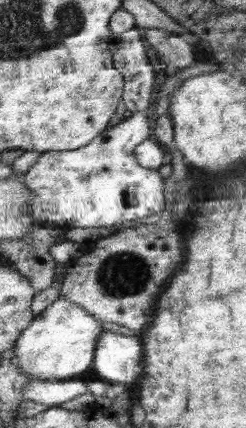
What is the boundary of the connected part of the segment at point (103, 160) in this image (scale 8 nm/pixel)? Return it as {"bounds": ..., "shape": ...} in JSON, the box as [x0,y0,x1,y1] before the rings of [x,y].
{"bounds":[25,113,167,231],"shape":[[[145,113],[129,114],[129,117],[121,121],[121,123],[107,128],[102,135],[93,139],[91,143],[88,143],[85,147],[79,148],[73,151],[60,151],[60,152],[45,152],[40,156],[37,161],[29,168],[25,173],[26,186],[31,189],[33,194],[31,206],[33,206],[32,218],[36,223],[51,223],[52,226],[57,228],[61,227],[65,231],[69,228],[75,229],[75,227],[113,227],[113,225],[119,225],[121,223],[127,223],[127,221],[136,221],[145,219],[149,215],[163,215],[163,211],[166,210],[167,199],[166,199],[166,180],[161,178],[161,175],[157,170],[143,167],[138,162],[138,156],[136,150],[138,147],[147,139],[153,138],[151,135],[151,125],[149,125],[149,119]]]}

